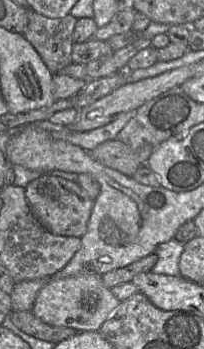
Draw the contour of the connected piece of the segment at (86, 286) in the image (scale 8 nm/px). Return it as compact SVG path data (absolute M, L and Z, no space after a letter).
M81 274L52 280L38 293L32 312L47 324L69 327L77 332L98 331L106 319L117 309L119 301L105 286L98 274Z

